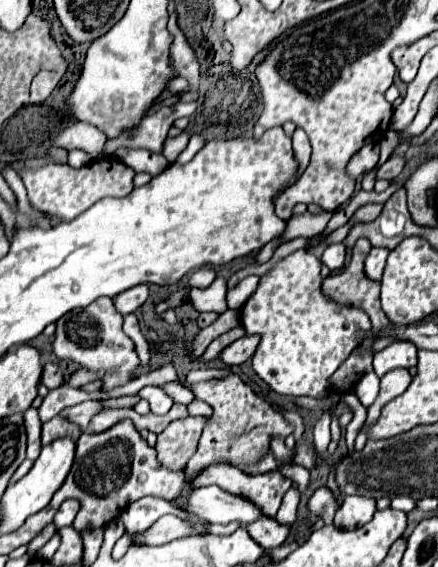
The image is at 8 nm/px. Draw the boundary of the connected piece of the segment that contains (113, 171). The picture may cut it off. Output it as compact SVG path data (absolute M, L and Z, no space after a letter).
M104 157L80 169L48 163L36 169L16 169L16 173L22 177L28 189L28 199L32 207L42 213L52 213L62 221L72 221L80 213L84 213L88 207L92 207L98 199L126 197L134 189L134 183L132 183L134 171L128 165L118 163L116 157Z

